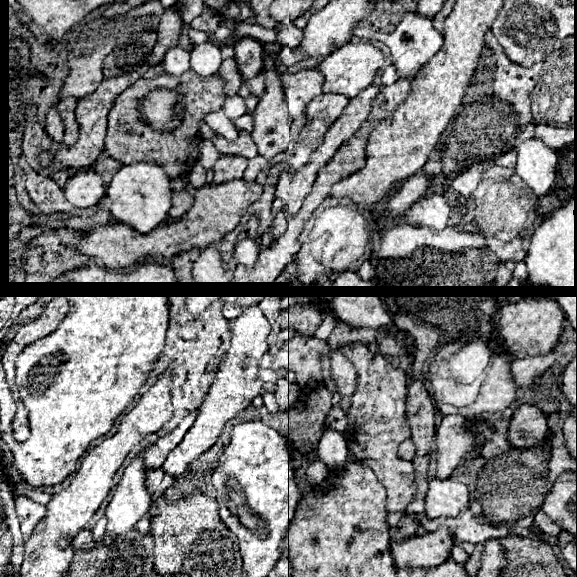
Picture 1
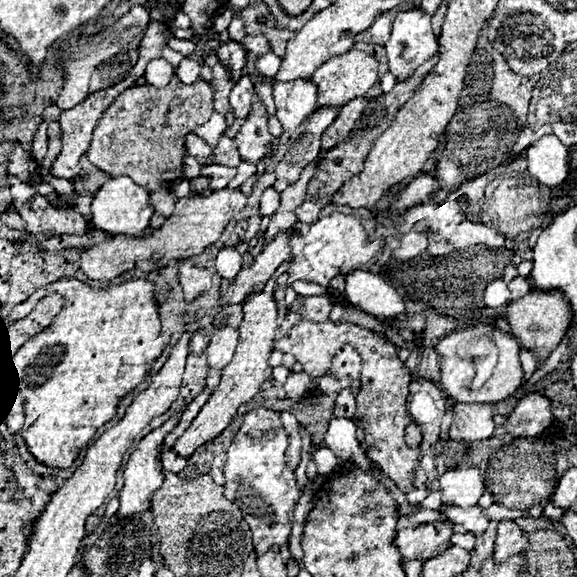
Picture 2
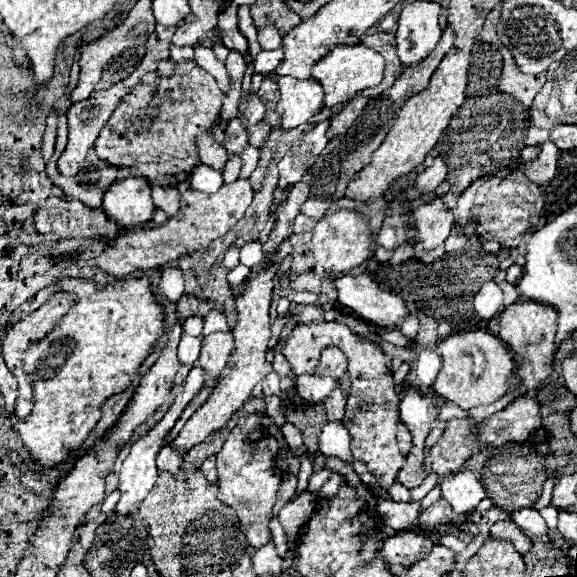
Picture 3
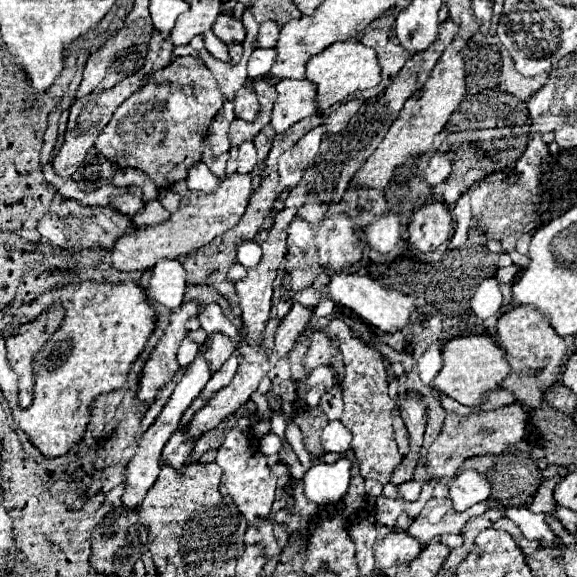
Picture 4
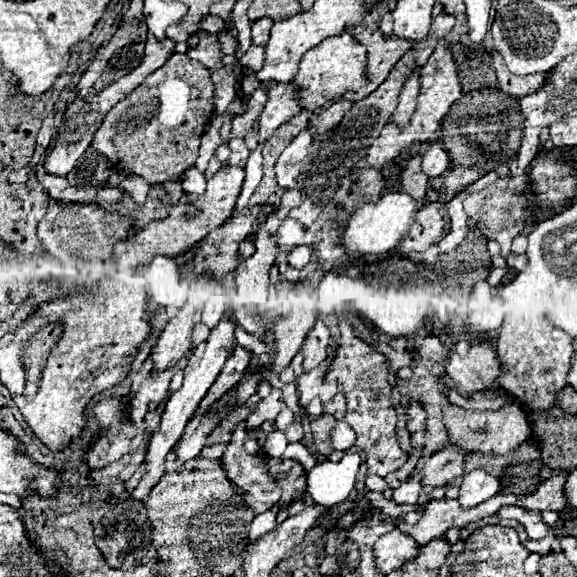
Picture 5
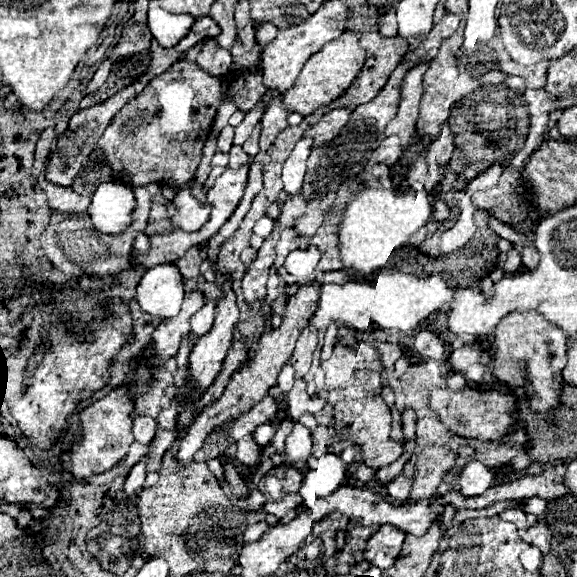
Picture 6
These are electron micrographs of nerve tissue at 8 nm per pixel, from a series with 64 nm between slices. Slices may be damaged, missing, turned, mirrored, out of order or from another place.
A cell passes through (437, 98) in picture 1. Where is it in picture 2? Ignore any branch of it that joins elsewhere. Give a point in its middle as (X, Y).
(401, 152)

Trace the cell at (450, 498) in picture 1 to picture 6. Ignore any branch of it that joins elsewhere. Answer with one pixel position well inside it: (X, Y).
(476, 479)

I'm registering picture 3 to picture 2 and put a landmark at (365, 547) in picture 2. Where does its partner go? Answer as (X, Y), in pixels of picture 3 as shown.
(358, 552)

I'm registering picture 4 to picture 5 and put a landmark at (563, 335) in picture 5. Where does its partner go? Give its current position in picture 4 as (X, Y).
(558, 336)

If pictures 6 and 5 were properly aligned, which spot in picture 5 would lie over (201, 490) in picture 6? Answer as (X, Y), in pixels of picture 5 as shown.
(208, 483)

